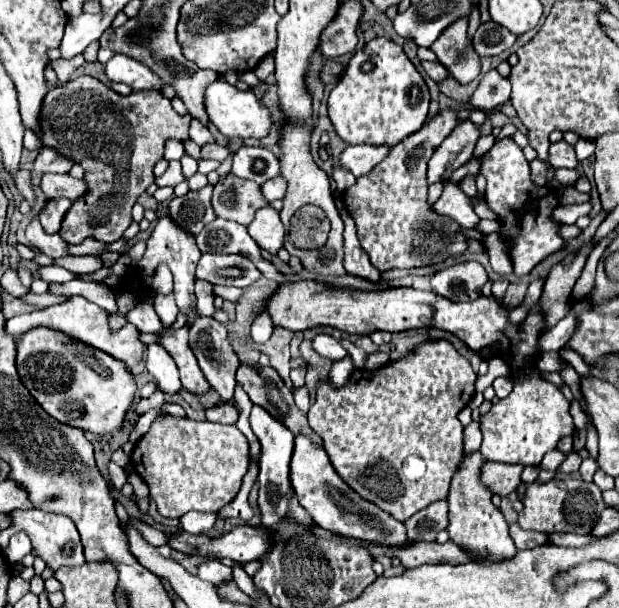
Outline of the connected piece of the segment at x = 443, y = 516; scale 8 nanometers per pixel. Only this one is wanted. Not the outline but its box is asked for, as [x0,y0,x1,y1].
[406,501,448,541]

